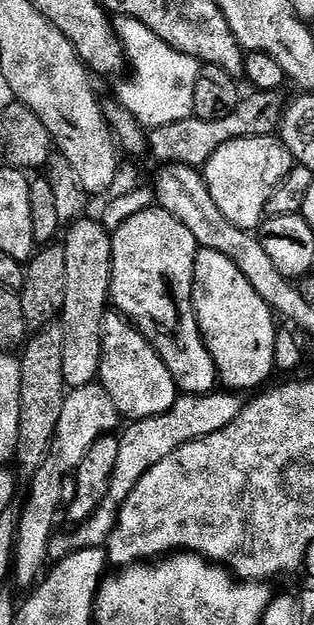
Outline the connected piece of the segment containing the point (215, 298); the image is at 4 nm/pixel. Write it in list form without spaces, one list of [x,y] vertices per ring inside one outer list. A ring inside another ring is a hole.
[[[198,250],[194,268],[194,314],[206,350],[218,368],[218,380],[227,390],[258,391],[270,376],[275,376],[276,314],[260,295],[256,295],[256,287],[248,283],[240,267],[236,267],[228,255],[220,255],[220,251]]]

